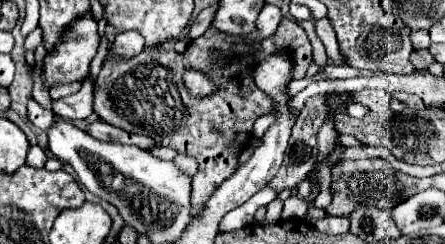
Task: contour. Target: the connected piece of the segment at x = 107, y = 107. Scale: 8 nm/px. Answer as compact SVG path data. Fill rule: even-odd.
M282 18L272 36L258 42L242 40L218 32L210 26L206 34L190 42L182 54L172 46L144 48L144 52L132 58L108 54L96 78L94 112L116 128L122 128L130 134L150 136L158 146L170 146L178 154L186 154L198 160L198 174L192 180L191 196L193 215L196 216L218 188L218 184L236 172L238 156L252 138L252 126L256 118L270 112L274 106L274 100L270 100L270 96L262 92L252 78L254 68L274 52L290 52L294 62L292 78L304 78L306 68L312 62L312 46L306 32L288 18ZM236 44L248 46L250 54L230 50ZM214 50L220 52L224 64L216 64L212 60ZM186 68L200 70L210 80L214 80L216 92L204 98L194 98L184 84Z

